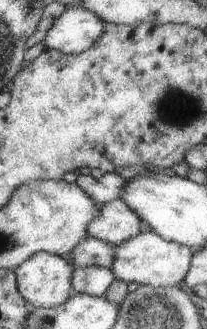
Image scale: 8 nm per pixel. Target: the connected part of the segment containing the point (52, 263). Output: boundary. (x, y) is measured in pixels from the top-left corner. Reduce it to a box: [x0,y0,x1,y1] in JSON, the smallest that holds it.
[17,251,75,307]

